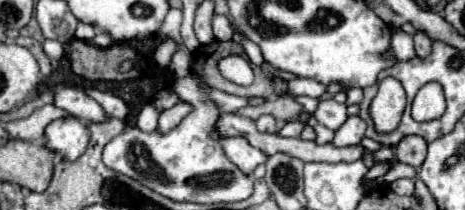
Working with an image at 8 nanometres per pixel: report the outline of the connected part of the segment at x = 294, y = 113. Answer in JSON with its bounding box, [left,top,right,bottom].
[238,94,304,122]

